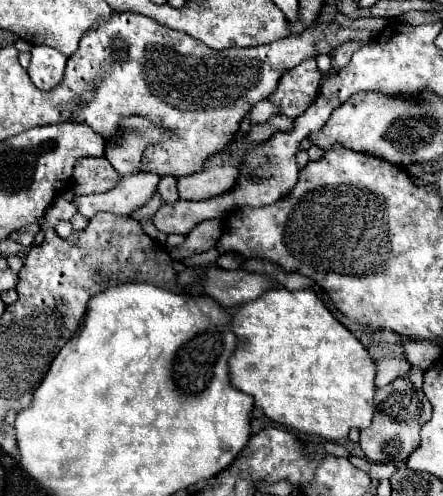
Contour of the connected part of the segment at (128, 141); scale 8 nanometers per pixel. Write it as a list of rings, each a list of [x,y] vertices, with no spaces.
[[[129,116],[119,122],[119,134],[107,138],[105,158],[121,176],[133,174],[141,170],[143,150],[153,142],[163,142],[167,138],[171,138],[171,130],[165,126],[155,126],[155,122],[143,116]]]

